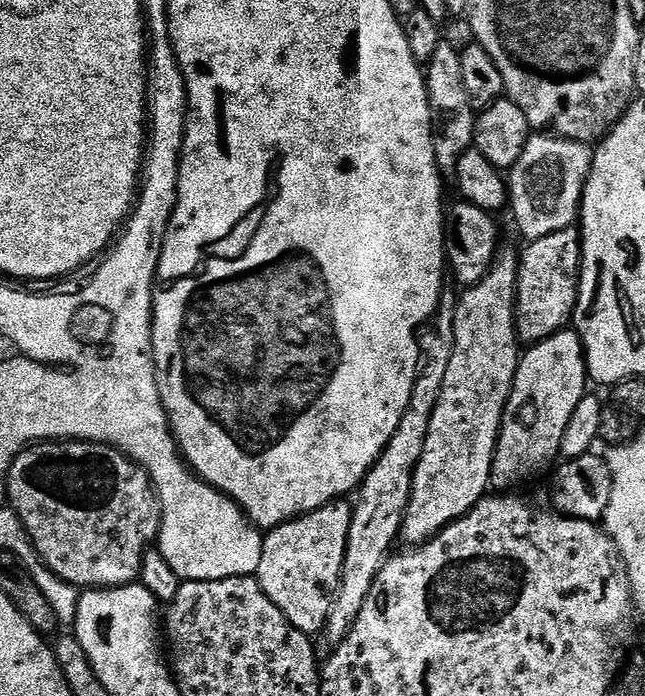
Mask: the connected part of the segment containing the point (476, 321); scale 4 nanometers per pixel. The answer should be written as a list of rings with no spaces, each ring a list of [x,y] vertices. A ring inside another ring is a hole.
[[[502,248],[493,255],[488,273],[478,283],[465,287],[461,291],[464,293],[459,293],[456,311],[452,314],[454,342],[450,366],[446,366],[446,374],[442,378],[442,388],[430,418],[430,430],[422,446],[422,458],[418,458],[416,469],[412,472],[412,493],[404,511],[402,536],[412,546],[431,540],[445,525],[464,516],[484,499],[490,488],[492,453],[496,451],[496,440],[500,437],[504,403],[508,400],[522,355],[516,335],[516,275],[520,261],[517,249]]]

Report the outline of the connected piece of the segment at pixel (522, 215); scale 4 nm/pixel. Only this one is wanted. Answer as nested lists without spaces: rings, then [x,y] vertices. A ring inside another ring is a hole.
[[[555,134],[529,135],[526,146],[507,173],[508,199],[516,228],[531,242],[546,238],[558,230],[566,230],[577,223],[580,200],[592,169],[593,149],[581,140],[565,140]]]

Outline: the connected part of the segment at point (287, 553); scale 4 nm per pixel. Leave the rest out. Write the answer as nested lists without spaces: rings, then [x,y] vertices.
[[[341,498],[324,504],[313,512],[305,512],[294,520],[287,520],[264,536],[262,560],[258,562],[258,570],[254,573],[256,581],[262,586],[266,598],[270,598],[270,602],[274,602],[274,606],[278,606],[278,610],[282,610],[282,614],[286,614],[288,621],[298,630],[309,634],[319,633],[328,620],[332,598],[340,584],[351,521],[352,504]]]

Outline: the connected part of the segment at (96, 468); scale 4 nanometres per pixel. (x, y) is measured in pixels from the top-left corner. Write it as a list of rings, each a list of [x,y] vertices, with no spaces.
[[[83,440],[36,442],[17,454],[8,467],[7,503],[18,514],[45,566],[80,590],[116,588],[139,577],[142,558],[160,535],[156,489],[148,473],[111,444]]]

